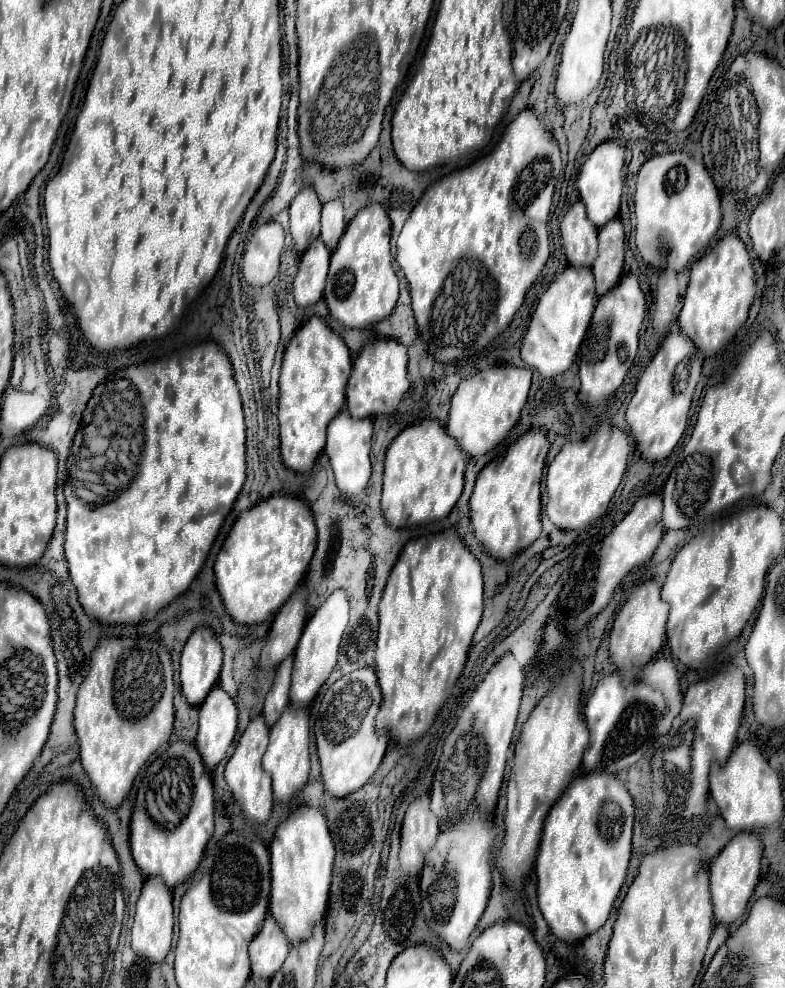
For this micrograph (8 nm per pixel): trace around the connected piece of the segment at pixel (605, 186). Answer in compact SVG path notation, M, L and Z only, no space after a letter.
M612 140L598 144L592 150L592 154L586 158L586 162L582 164L582 170L580 170L576 184L578 184L580 198L586 204L588 218L598 228L604 226L608 220L616 218L616 214L620 210L620 198L622 198L622 190L624 190L622 168L624 168L624 148Z

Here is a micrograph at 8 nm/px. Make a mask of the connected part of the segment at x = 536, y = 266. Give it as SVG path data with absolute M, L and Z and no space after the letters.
M526 108L506 126L500 142L488 156L434 182L414 206L396 240L396 262L410 284L416 324L436 360L468 358L490 344L512 322L526 290L534 284L550 256L546 224L560 170L560 150L552 132L534 110Z

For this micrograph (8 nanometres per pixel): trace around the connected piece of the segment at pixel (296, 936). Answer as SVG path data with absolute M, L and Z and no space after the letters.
M298 806L278 824L270 842L272 862L272 890L270 890L270 914L284 928L290 944L298 944L308 938L312 924L324 918L328 904L328 888L332 880L334 848L324 820L324 812L314 806Z

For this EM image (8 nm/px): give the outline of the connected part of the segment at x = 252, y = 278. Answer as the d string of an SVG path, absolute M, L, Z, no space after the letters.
M278 222L258 226L242 256L242 272L250 286L266 286L278 274L280 254L284 252L284 228Z

